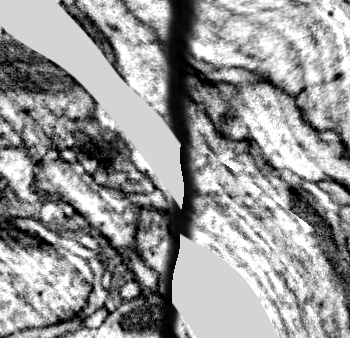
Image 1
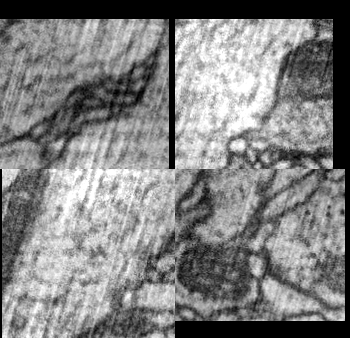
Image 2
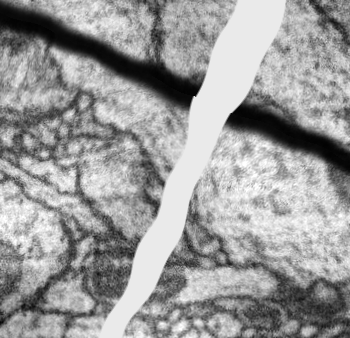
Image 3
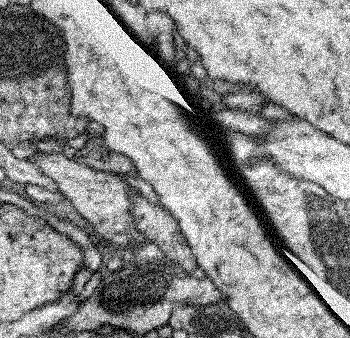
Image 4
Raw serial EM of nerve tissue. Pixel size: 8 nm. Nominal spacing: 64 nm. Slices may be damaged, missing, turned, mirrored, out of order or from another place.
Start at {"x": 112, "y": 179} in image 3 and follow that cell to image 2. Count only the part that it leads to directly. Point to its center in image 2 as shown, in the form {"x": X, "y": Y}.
{"x": 232, "y": 183}

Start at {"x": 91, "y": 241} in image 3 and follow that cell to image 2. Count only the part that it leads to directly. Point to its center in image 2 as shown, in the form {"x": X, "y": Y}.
{"x": 255, "y": 264}

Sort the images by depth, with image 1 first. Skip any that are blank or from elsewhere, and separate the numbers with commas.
1, 4, 2, 3

